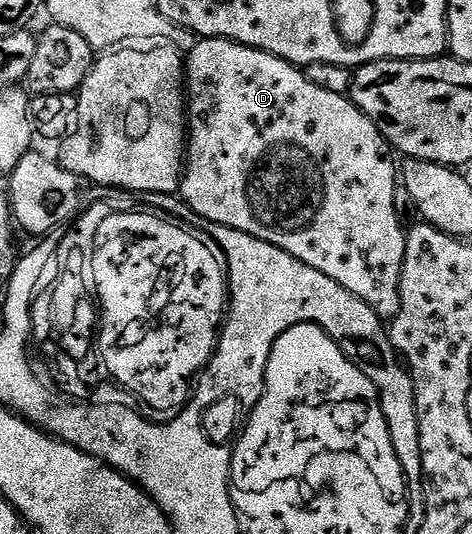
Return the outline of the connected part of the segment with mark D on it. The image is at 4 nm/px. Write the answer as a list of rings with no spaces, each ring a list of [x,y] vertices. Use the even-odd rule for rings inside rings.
[[[223,37],[202,38],[197,43],[197,47],[193,47],[193,51],[186,54],[185,89],[189,94],[185,101],[189,118],[189,136],[185,150],[181,196],[187,206],[197,211],[197,215],[213,223],[221,223],[225,227],[245,231],[245,235],[253,235],[265,243],[273,243],[281,247],[281,251],[301,259],[301,263],[341,283],[345,291],[357,295],[357,299],[365,302],[377,316],[383,318],[384,322],[394,321],[397,311],[401,311],[401,271],[405,263],[407,235],[404,226],[400,225],[397,219],[395,206],[397,157],[381,135],[379,128],[351,102],[350,96],[325,91],[325,87],[317,87],[317,83],[309,83],[306,72],[300,66],[290,65],[285,59],[272,53],[248,45],[239,45],[235,41],[226,41]]]

